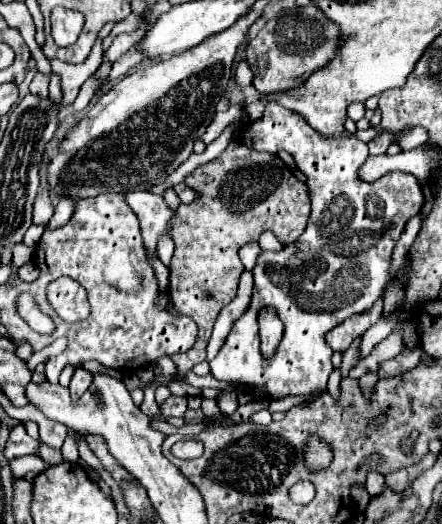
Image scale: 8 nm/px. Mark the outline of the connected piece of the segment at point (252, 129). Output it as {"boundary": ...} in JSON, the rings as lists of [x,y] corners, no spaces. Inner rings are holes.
{"boundary":[[[275,101],[265,105],[261,119],[243,125],[243,131],[243,135],[251,135],[251,149],[255,151],[273,155],[287,151],[293,155],[297,169],[307,177],[305,183],[313,207],[307,229],[295,245],[287,245],[277,253],[259,255],[253,269],[255,287],[251,303],[239,321],[233,323],[231,333],[217,356],[209,361],[209,366],[211,374],[219,381],[246,388],[267,387],[271,399],[309,397],[317,391],[325,391],[333,371],[333,353],[323,339],[325,331],[351,315],[369,311],[373,303],[385,295],[391,283],[389,269],[393,247],[407,221],[421,211],[425,197],[419,181],[399,171],[391,171],[373,183],[351,183],[357,179],[357,169],[367,159],[367,143],[353,135],[323,139],[299,113],[287,111]],[[263,305],[273,305],[287,329],[267,365],[263,363],[257,333],[257,313]],[[309,329],[319,331],[321,339],[307,333]]]}

